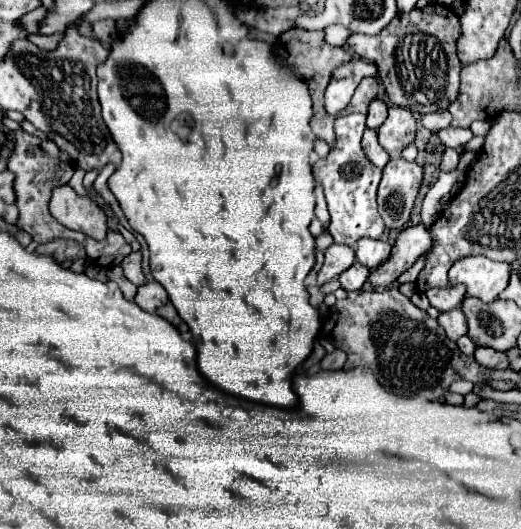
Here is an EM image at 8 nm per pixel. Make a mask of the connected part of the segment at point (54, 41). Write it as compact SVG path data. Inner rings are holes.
M54 33L54 35L28 35L28 41L32 41L36 47L40 47L44 51L56 49L60 39L62 39L62 33Z

